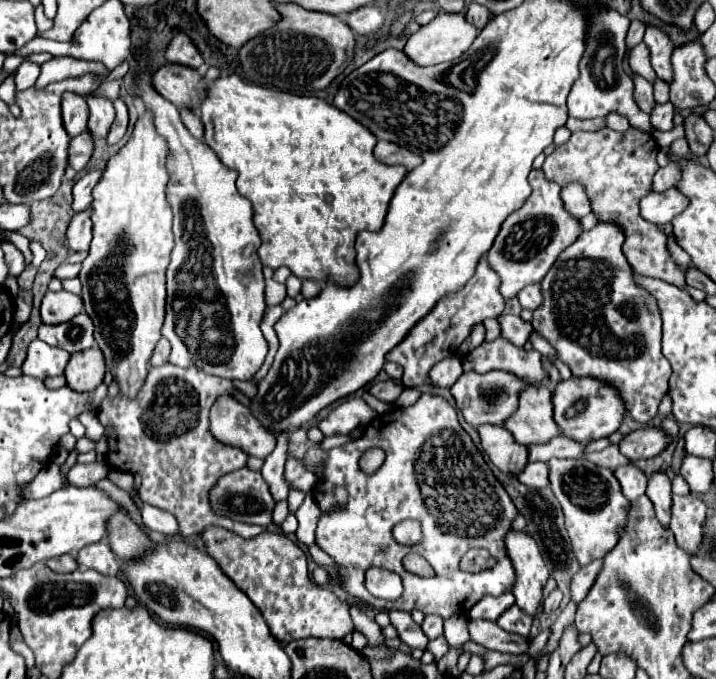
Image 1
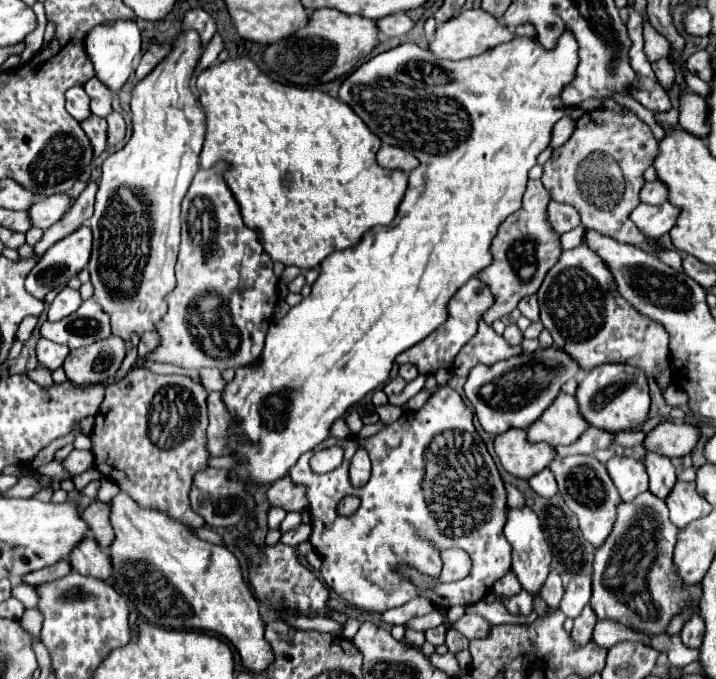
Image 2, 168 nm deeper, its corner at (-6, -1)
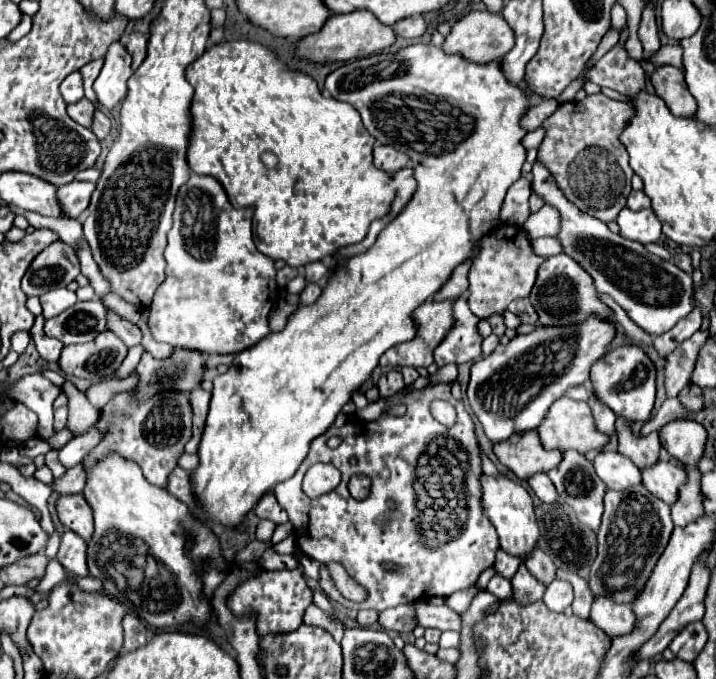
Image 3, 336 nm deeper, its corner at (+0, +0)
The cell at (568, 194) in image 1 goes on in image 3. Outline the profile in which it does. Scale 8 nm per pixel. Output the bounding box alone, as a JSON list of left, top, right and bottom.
[523,206,559,240]

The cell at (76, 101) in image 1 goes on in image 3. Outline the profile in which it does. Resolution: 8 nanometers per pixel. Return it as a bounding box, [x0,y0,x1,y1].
[61,72,83,102]

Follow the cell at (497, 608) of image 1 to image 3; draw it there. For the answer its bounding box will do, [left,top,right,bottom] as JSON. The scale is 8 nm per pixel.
[495,550,521,578]

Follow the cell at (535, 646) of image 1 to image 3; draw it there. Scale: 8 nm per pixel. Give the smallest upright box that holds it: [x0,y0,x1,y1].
[543,580,573,612]

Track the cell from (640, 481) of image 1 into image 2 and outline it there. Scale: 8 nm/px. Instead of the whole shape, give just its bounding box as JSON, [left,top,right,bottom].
[607,457,649,501]

